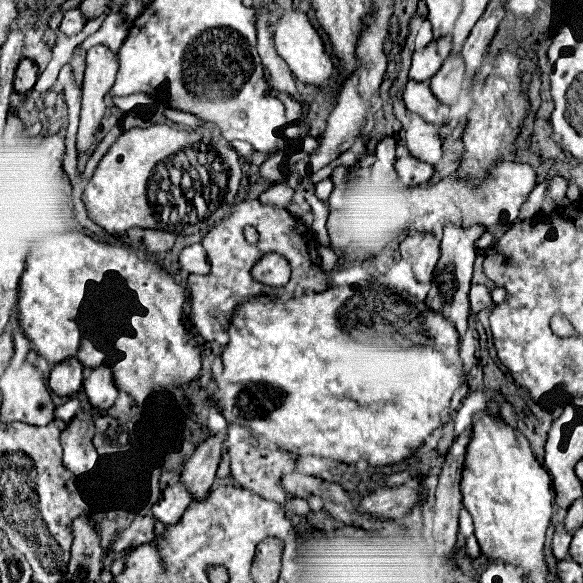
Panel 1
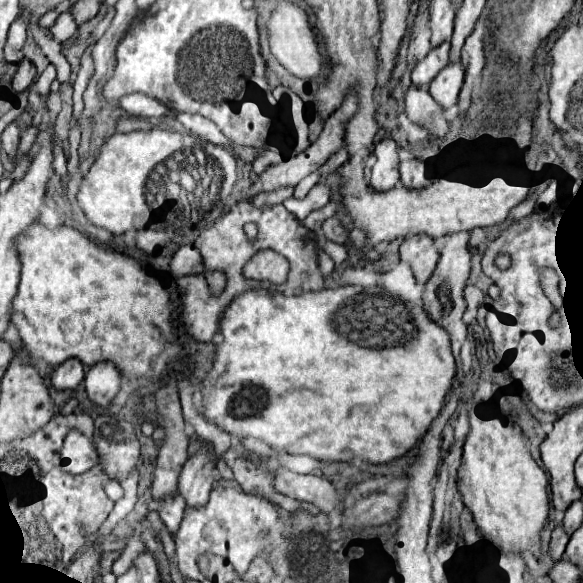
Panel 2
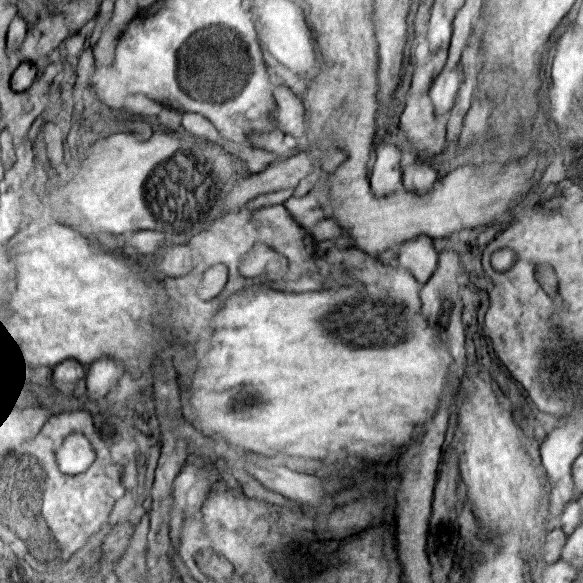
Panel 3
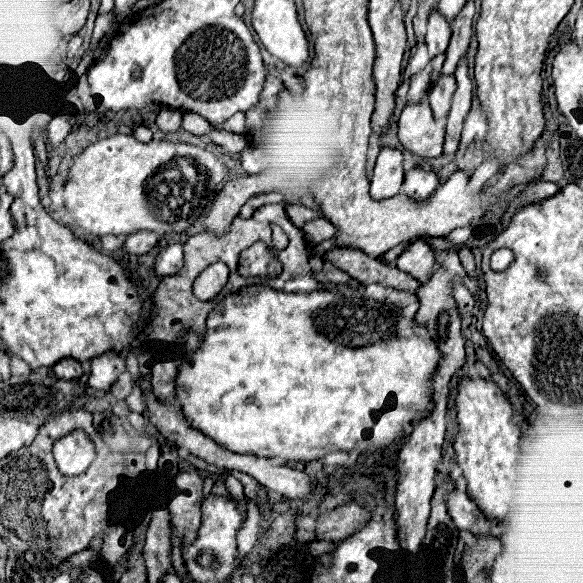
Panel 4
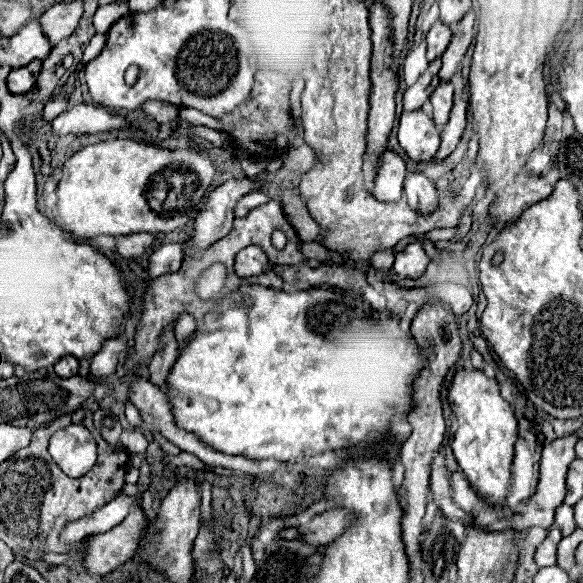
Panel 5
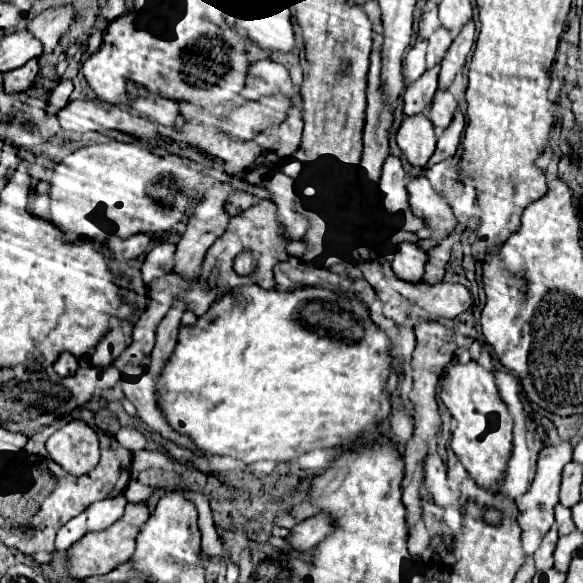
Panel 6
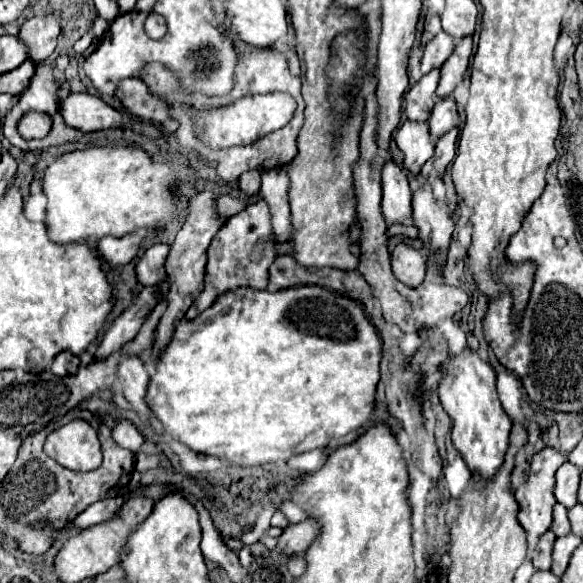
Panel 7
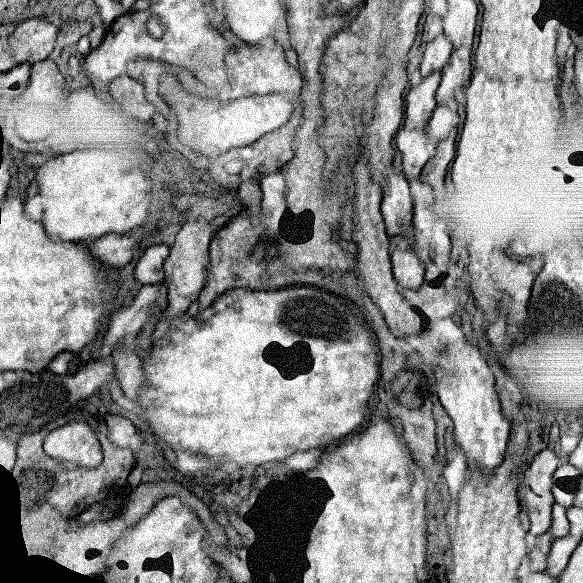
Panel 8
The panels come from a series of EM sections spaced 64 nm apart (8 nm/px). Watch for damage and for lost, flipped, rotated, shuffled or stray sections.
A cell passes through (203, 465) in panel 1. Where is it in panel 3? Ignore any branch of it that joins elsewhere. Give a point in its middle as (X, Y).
(190, 488)

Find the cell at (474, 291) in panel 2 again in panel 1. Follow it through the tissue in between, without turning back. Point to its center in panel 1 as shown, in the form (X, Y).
(480, 297)

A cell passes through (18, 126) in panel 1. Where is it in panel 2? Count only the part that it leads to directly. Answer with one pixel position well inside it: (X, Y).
(10, 139)

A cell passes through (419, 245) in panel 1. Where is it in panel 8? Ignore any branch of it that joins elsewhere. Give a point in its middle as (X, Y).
(406, 270)

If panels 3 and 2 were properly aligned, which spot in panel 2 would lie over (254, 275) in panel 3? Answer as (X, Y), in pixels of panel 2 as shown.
(254, 275)

